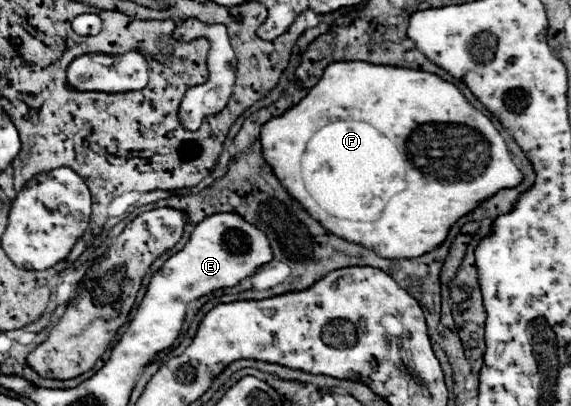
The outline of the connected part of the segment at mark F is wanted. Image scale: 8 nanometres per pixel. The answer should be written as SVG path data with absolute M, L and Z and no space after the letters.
M363 61L331 63L319 83L295 107L261 127L261 145L265 161L273 167L283 187L313 219L323 223L323 227L337 237L359 243L387 259L415 259L437 249L445 243L451 227L463 215L485 199L497 195L501 189L513 189L523 181L521 169L513 163L513 155L491 119L477 111L453 83L421 69L373 65Z

